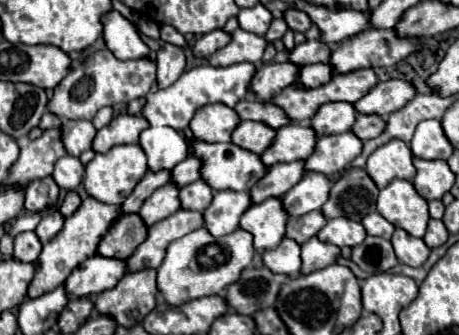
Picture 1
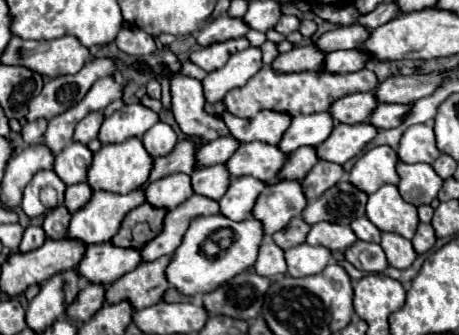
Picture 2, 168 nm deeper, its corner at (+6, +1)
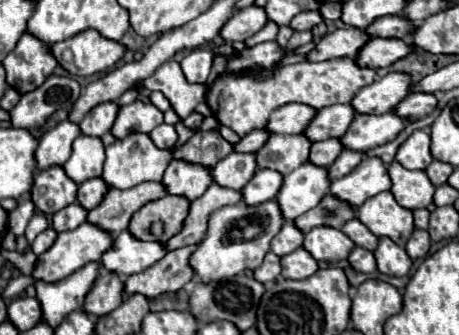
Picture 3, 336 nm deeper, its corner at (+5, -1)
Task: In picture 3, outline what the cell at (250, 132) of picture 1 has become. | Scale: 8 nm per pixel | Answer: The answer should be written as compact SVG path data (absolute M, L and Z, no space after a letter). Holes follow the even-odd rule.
M286 104L272 112L266 130L272 134L300 134L306 130L316 112L318 110L308 104Z

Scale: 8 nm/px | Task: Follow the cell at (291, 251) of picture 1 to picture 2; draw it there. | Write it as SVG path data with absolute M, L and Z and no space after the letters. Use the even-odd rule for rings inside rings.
M265 238L265 242L259 248L259 256L255 260L255 272L261 276L273 276L279 272L287 272L283 250L271 238Z

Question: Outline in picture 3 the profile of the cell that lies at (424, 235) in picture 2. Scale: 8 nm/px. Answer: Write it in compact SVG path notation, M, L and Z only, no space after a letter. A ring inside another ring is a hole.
M414 230L408 244L406 244L406 254L416 260L416 258L424 258L430 250L430 236L426 230Z

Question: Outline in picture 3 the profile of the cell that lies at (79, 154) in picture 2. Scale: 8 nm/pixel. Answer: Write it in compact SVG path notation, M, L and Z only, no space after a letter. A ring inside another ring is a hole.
M78 136L72 144L72 156L64 164L66 174L82 184L90 178L102 176L104 166L104 144L96 136Z

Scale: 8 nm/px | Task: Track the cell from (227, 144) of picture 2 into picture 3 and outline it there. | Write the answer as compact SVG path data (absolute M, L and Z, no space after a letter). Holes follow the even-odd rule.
M254 130L248 136L244 136L238 144L234 144L236 152L258 152L258 148L262 148L266 144L266 140L270 138L270 132L262 130Z

